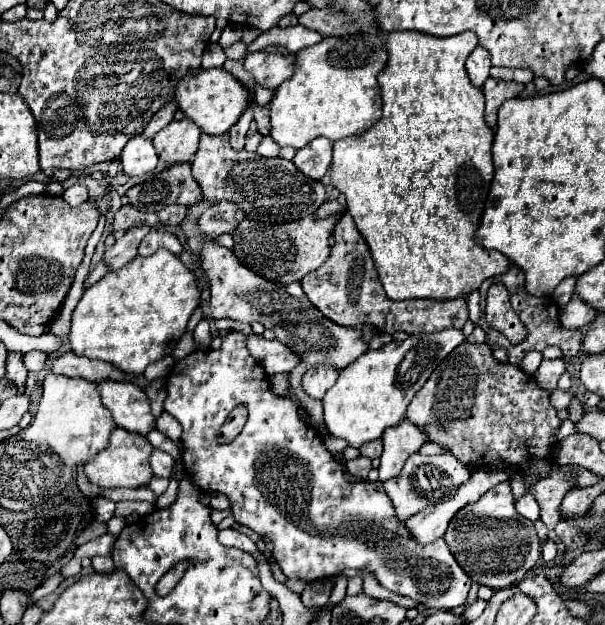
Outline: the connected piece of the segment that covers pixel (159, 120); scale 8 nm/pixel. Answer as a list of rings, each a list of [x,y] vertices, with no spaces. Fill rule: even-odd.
[[[170,101],[168,107],[164,107],[162,111],[158,111],[158,115],[154,115],[154,119],[146,125],[144,135],[148,135],[148,139],[152,139],[152,137],[162,129],[162,127],[166,127],[166,125],[172,121],[172,115],[174,115],[174,111],[176,111],[174,105],[176,105],[176,103]]]

